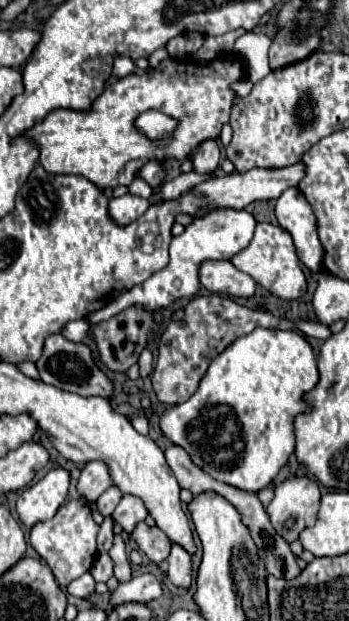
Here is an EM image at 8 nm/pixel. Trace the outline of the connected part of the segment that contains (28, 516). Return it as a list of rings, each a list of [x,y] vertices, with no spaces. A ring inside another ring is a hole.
[[[53,468],[31,488],[25,488],[17,498],[17,512],[23,526],[31,528],[37,522],[51,520],[69,492],[69,472],[65,468]]]

